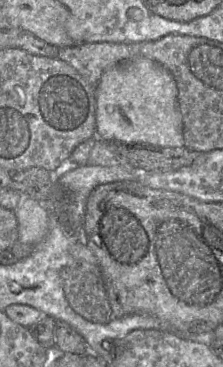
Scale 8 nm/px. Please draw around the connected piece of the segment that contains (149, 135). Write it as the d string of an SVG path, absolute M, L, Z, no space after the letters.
M136 57L105 70L96 85L96 136L129 145L185 147L178 90L173 75L162 65Z

